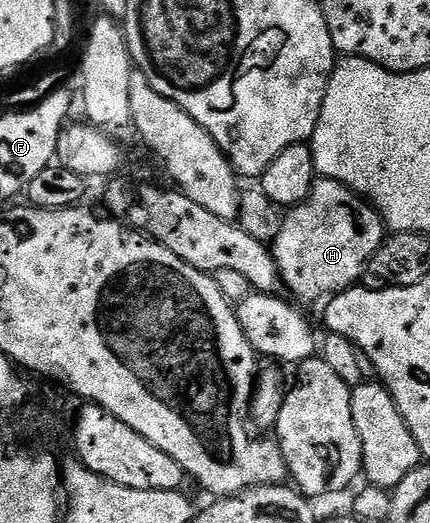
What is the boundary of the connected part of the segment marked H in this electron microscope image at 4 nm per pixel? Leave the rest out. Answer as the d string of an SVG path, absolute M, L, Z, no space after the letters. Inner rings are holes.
M317 179L312 183L310 195L302 203L291 206L283 214L276 240L271 242L272 257L280 269L283 288L293 293L297 302L320 301L337 293L351 289L369 268L376 252L386 240L386 226L383 217L358 193L353 193L342 183L327 179Z

